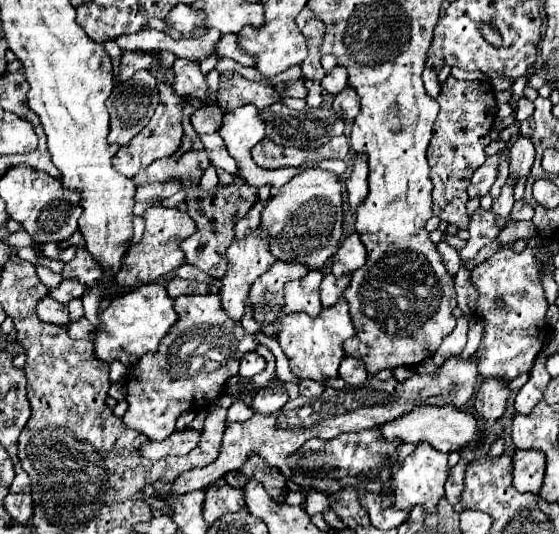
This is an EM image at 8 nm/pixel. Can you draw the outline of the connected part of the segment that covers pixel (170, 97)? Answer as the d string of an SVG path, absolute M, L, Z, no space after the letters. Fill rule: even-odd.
M155 60L153 66L151 66L151 72L157 76L157 88L159 88L161 102L159 102L159 106L157 106L157 110L155 110L151 122L147 124L147 130L143 130L141 134L137 134L137 136L133 138L133 142L129 142L127 146L121 146L119 152L113 156L113 168L115 168L119 174L127 176L127 178L133 178L133 174L137 174L139 162L145 166L145 164L149 164L149 162L153 162L153 160L171 156L171 154L179 148L179 144L181 144L181 136L183 136L183 126L181 126L183 110L187 108L187 104L191 104L195 110L201 108L201 102L199 102L197 98L187 98L187 100L183 100L183 98L179 98L179 96L173 92L173 86L171 86L171 84L173 84L173 72L171 72L171 68L161 68L161 66L157 64L157 60Z

